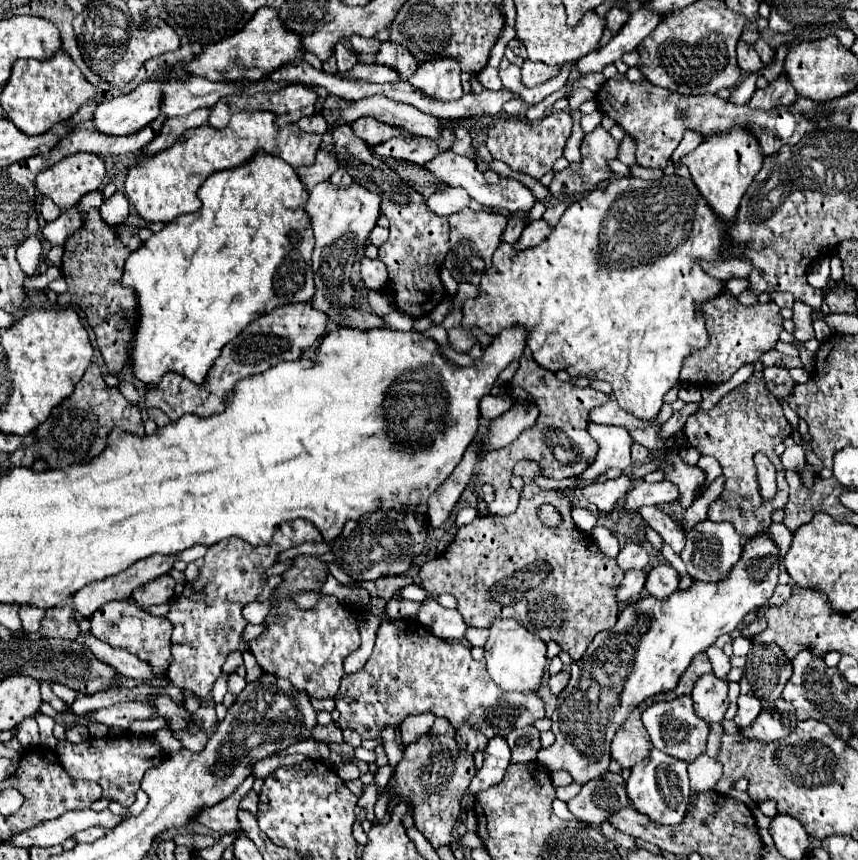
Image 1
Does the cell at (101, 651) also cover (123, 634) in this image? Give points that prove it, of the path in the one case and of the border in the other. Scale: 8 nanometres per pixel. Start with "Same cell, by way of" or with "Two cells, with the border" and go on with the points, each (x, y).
Two cells, with the border (90, 632), (100, 641), (134, 654), (139, 660), (150, 665), (151, 672), (160, 675)

